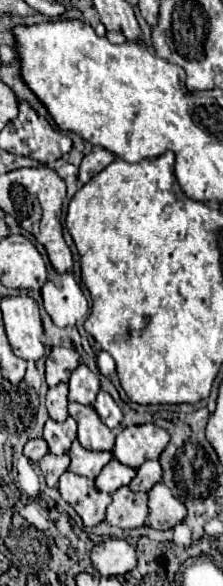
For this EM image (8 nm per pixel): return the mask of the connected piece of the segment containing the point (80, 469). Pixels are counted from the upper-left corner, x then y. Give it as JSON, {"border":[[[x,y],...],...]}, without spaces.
{"border":[[[77,440],[71,444],[71,450],[67,452],[71,458],[69,470],[73,474],[85,476],[85,478],[97,478],[101,468],[111,460],[111,452],[93,452],[85,450]]]}

